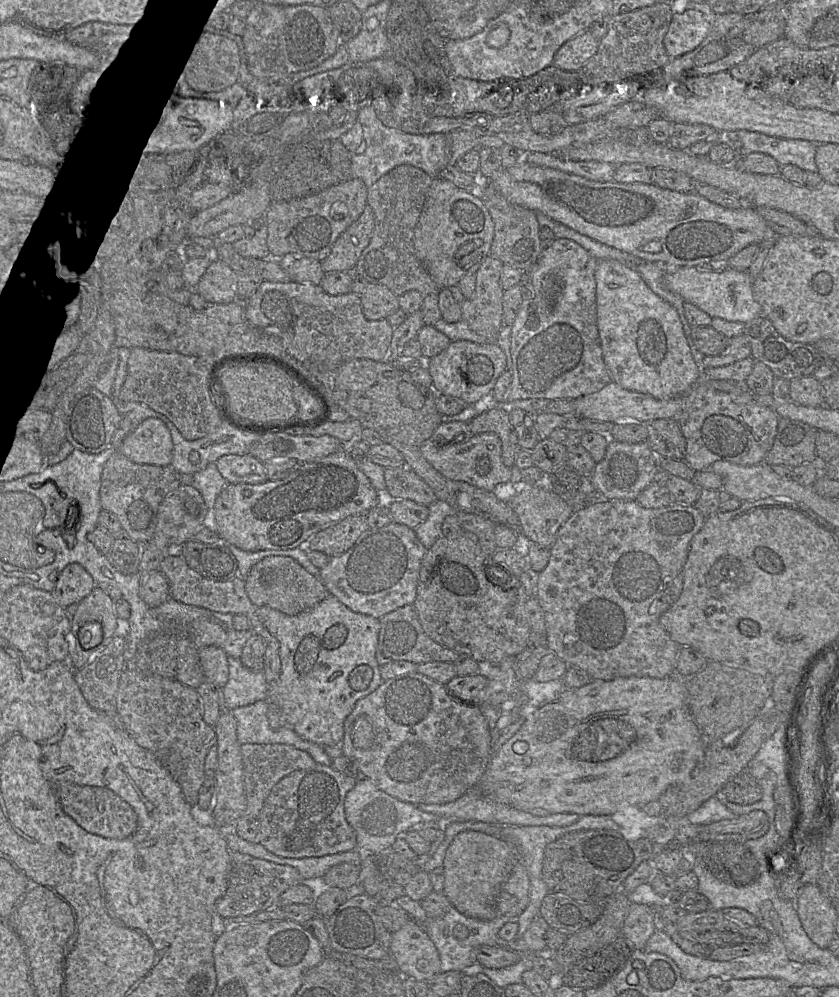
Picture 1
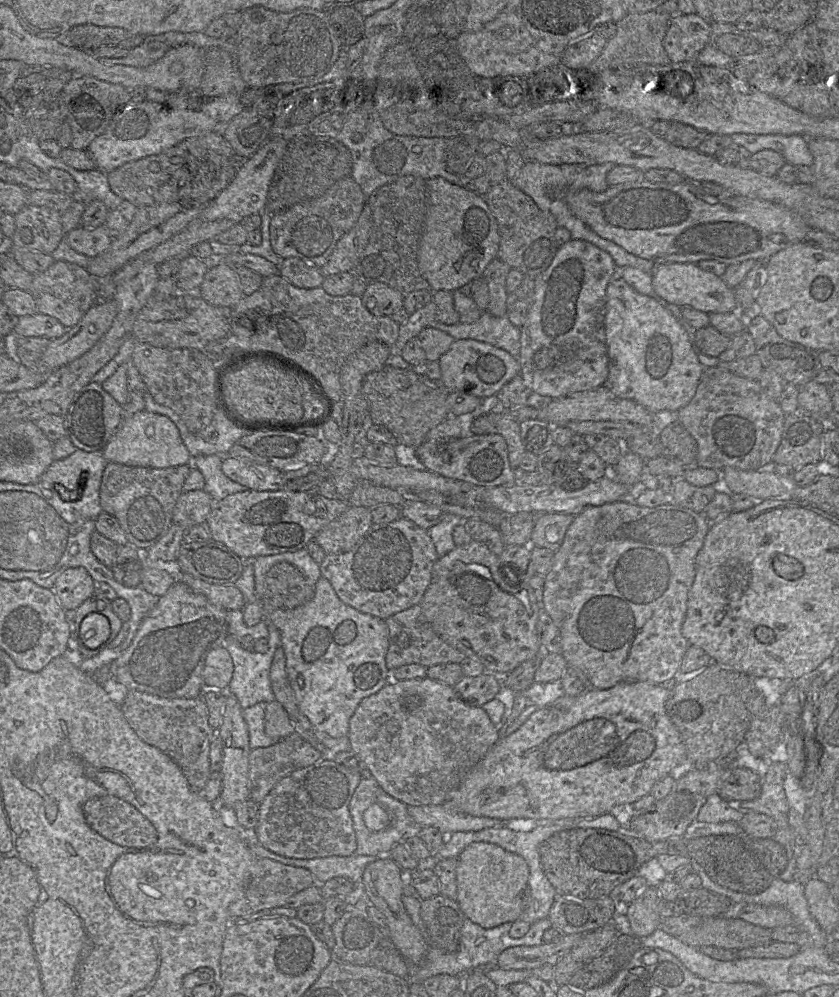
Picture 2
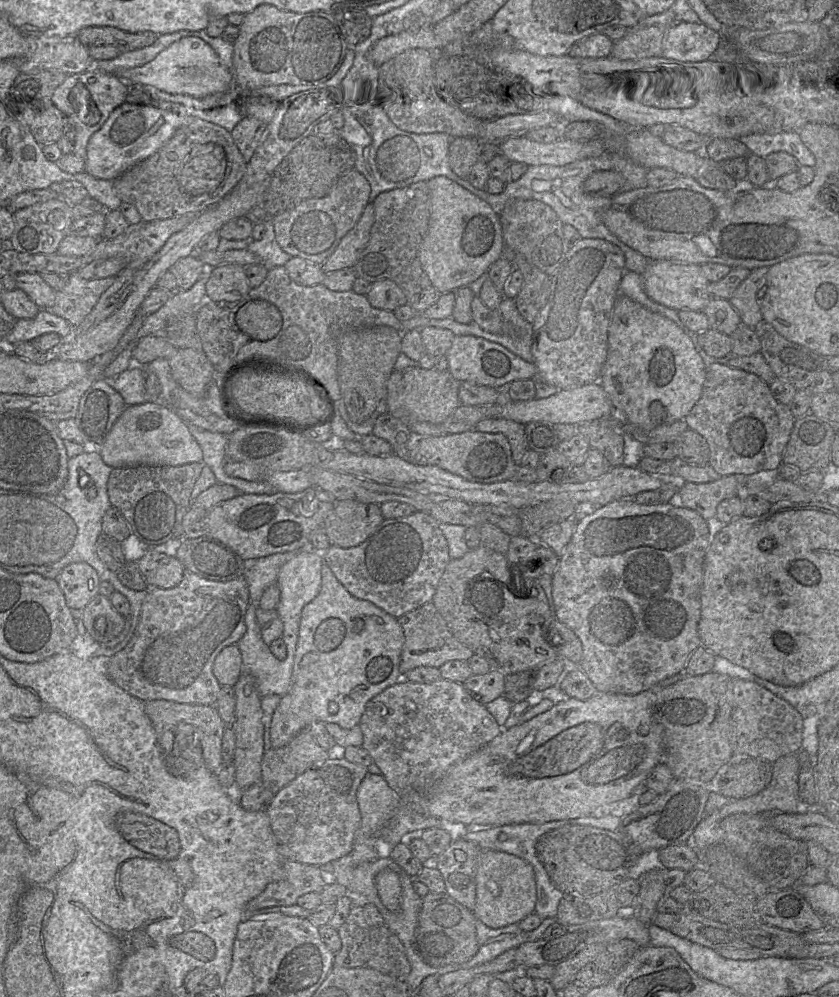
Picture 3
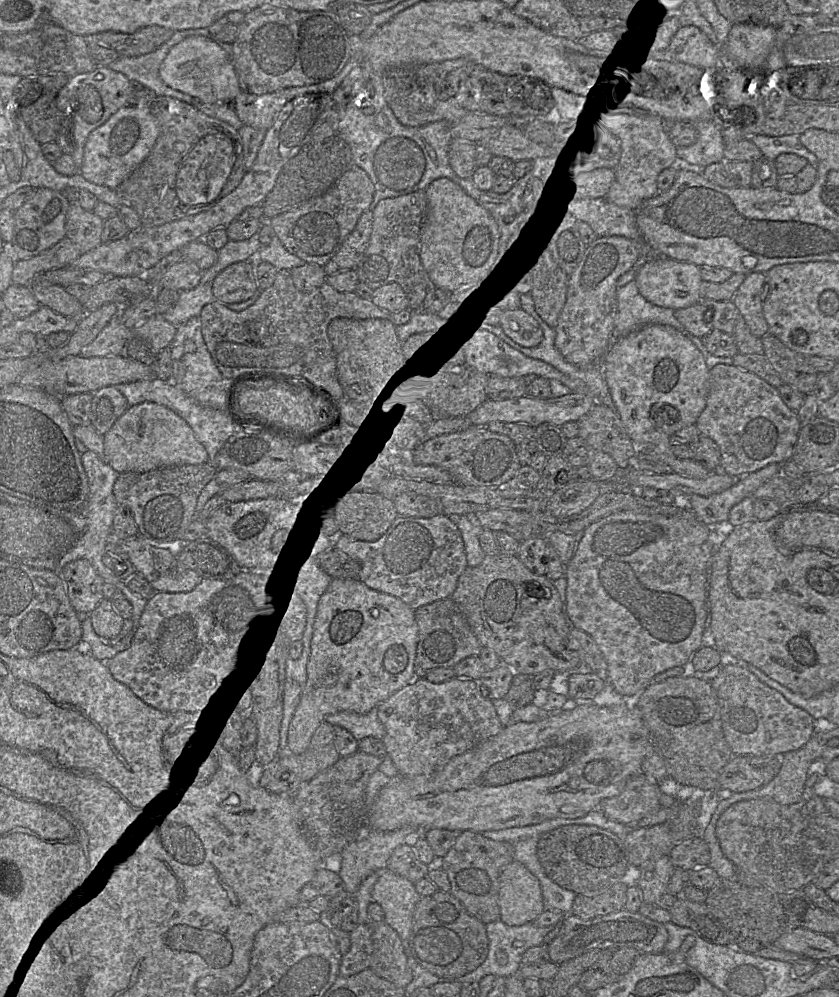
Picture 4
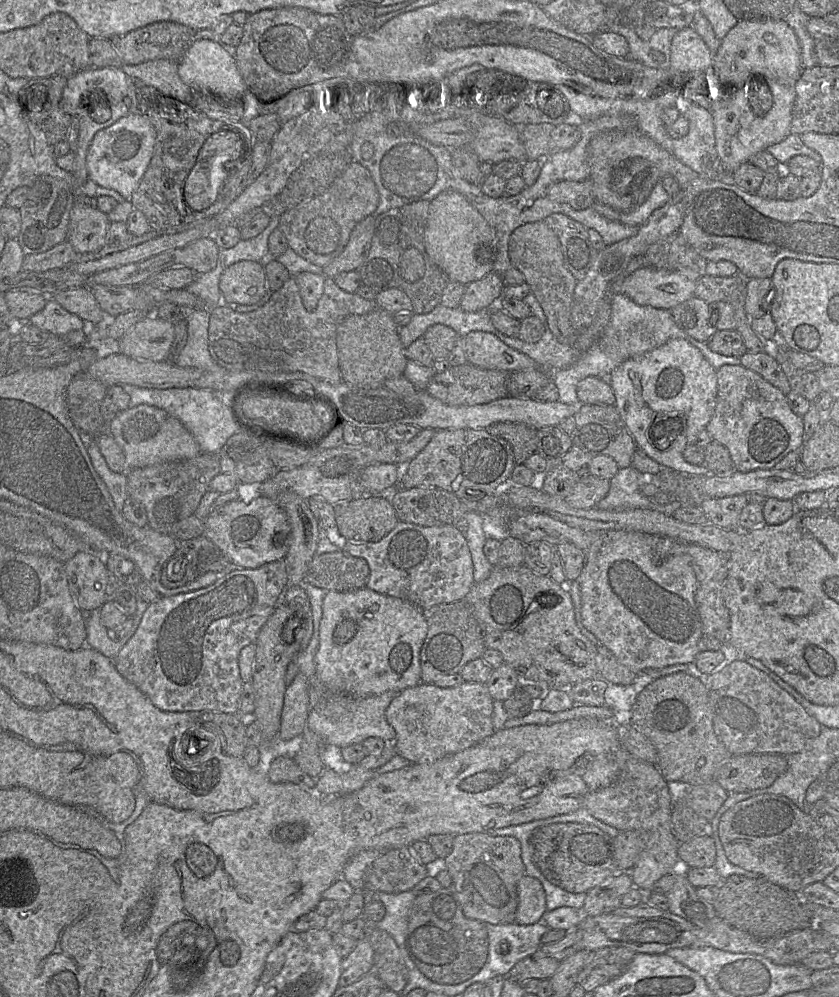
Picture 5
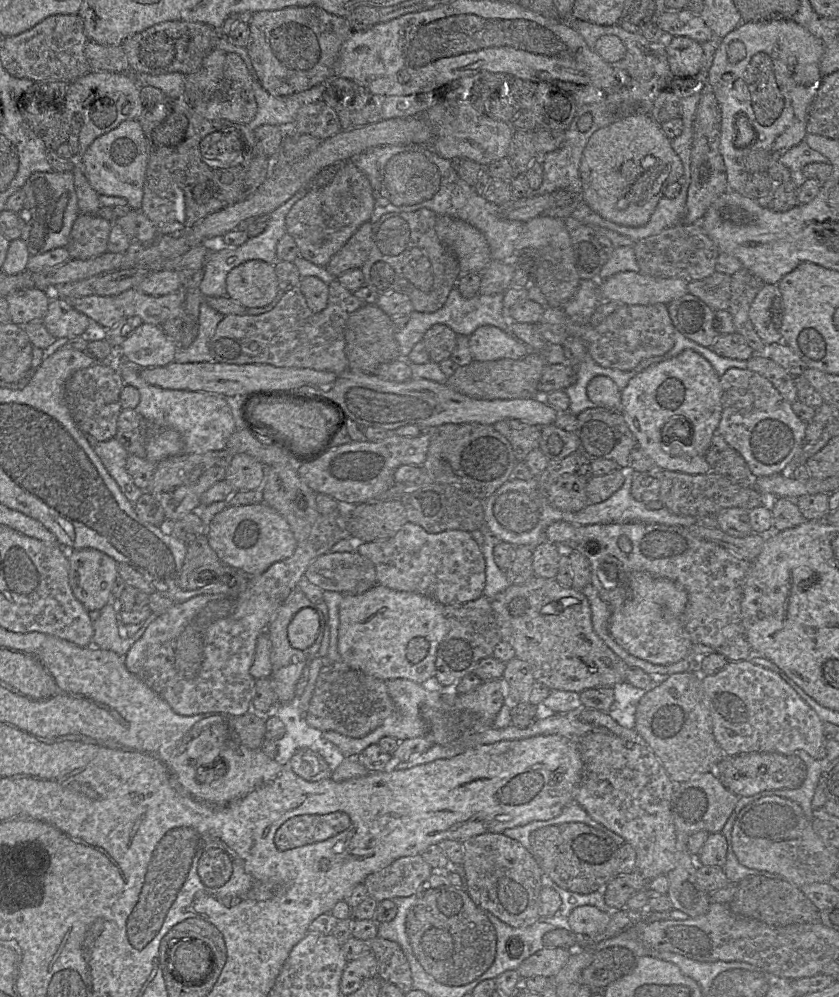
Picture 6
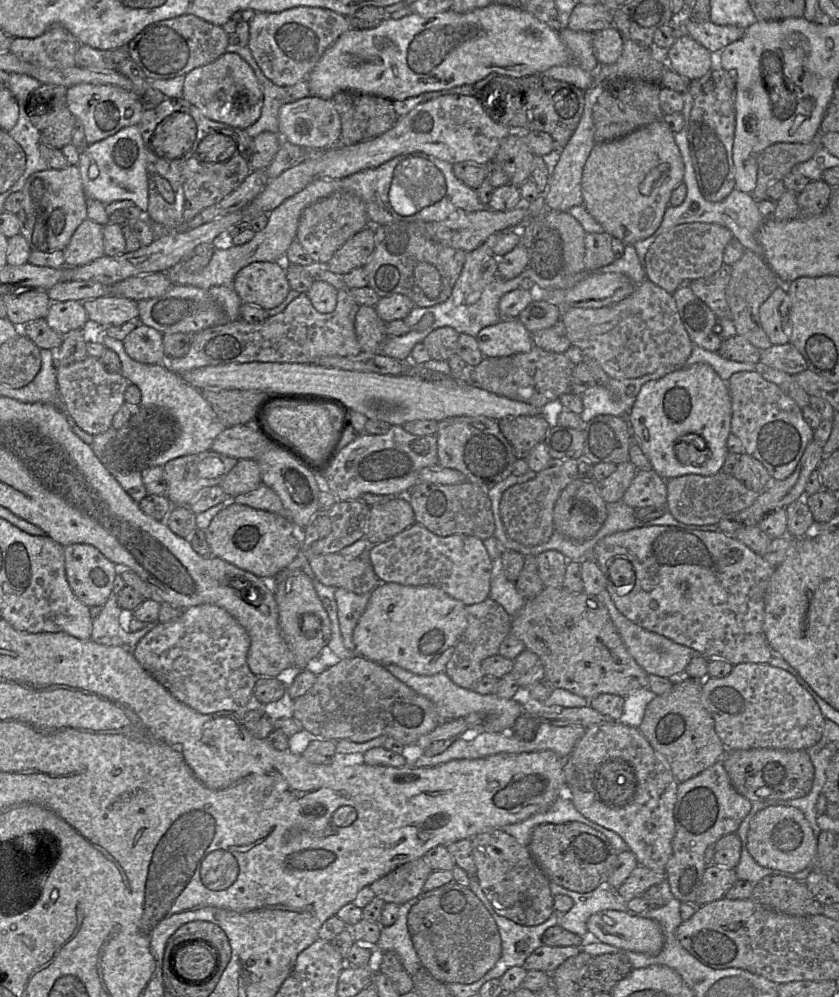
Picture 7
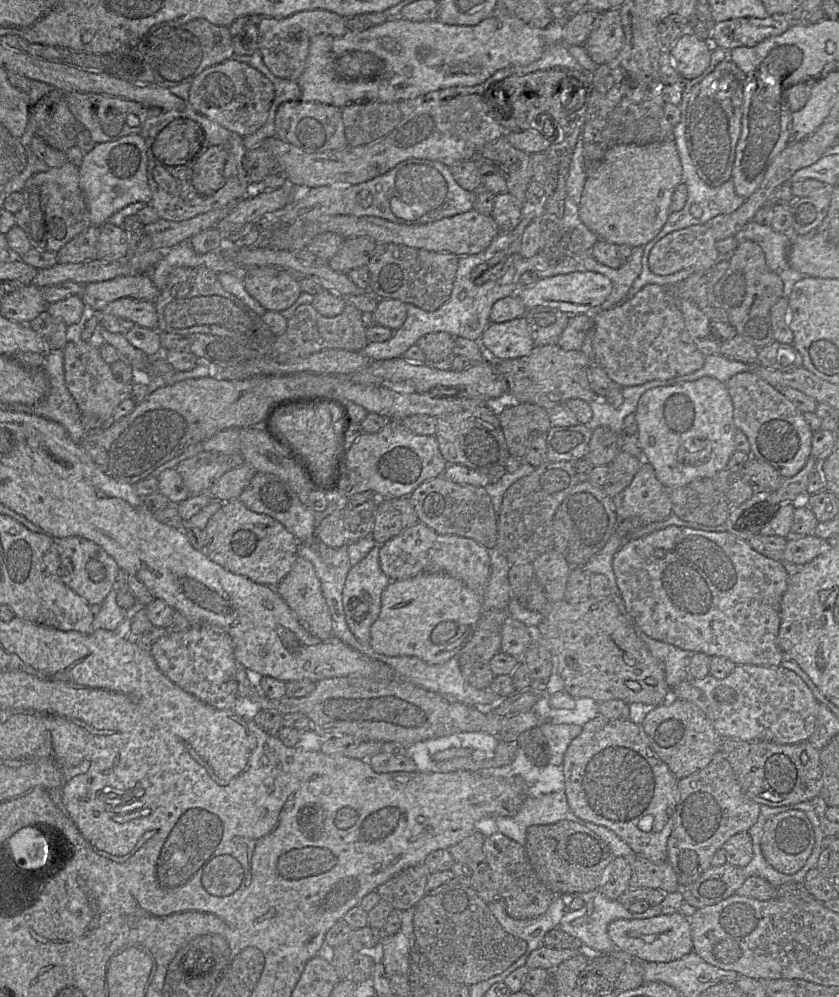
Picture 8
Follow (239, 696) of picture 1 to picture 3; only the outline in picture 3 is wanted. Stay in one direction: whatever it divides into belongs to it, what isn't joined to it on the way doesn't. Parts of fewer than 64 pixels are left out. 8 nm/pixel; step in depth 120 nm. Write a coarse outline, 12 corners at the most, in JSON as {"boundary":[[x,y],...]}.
{"boundary":[[256,603],[236,644],[261,697],[291,688],[295,656],[279,663],[261,637]]}

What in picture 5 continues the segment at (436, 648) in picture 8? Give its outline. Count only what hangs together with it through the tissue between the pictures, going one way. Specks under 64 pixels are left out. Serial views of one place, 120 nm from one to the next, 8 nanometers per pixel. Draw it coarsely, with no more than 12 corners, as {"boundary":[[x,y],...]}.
{"boundary":[[366,587],[323,601],[317,680],[421,683],[423,610]]}

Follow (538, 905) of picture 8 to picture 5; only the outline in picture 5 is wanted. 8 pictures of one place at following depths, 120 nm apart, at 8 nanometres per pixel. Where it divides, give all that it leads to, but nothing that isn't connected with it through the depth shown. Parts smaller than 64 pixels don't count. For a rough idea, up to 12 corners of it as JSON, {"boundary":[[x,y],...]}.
{"boundary":[[456,835],[444,859],[467,918],[515,922],[515,837]]}

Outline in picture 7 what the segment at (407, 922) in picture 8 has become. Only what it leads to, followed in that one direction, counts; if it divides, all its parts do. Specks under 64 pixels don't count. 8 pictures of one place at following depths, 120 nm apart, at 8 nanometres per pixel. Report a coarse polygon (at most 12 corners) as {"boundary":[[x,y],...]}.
{"boundary":[[417,897],[399,905],[399,916],[382,927],[376,950],[395,952],[413,977],[422,964],[407,917]]}

